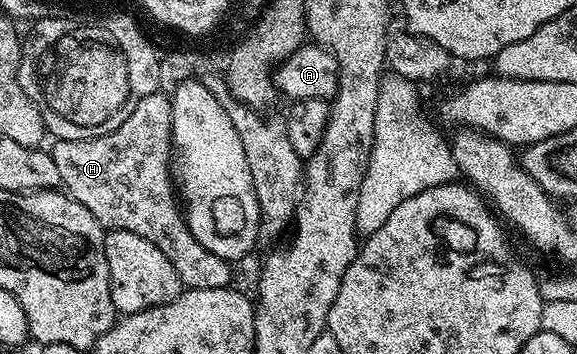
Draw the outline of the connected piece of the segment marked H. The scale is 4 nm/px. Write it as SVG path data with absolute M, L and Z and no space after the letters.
M158 91L147 95L143 99L139 99L139 107L135 107L135 111L131 111L131 115L127 115L127 119L123 119L123 123L119 123L119 127L115 127L115 131L111 131L102 137L92 137L91 139L79 139L78 141L59 141L54 140L51 145L51 152L55 159L55 167L59 167L59 179L63 186L64 192L68 193L74 201L83 203L83 207L87 207L87 211L91 211L91 215L95 215L95 219L106 230L122 229L123 231L131 231L135 235L143 235L143 239L147 239L151 243L155 243L155 247L159 247L159 251L163 251L163 255L167 255L167 259L175 267L177 278L181 281L182 286L191 289L223 289L230 284L229 269L230 262L222 259L219 255L215 255L211 251L207 251L207 247L203 247L203 243L199 243L199 239L195 239L195 235L191 235L189 224L183 216L182 206L179 204L178 194L175 192L175 182L171 176L171 150L173 148L173 103L168 96L163 95L164 92Z

